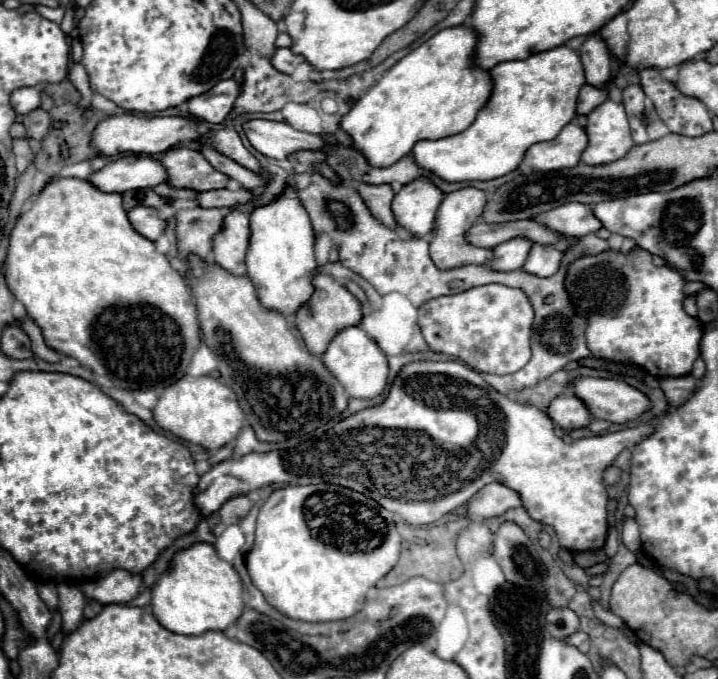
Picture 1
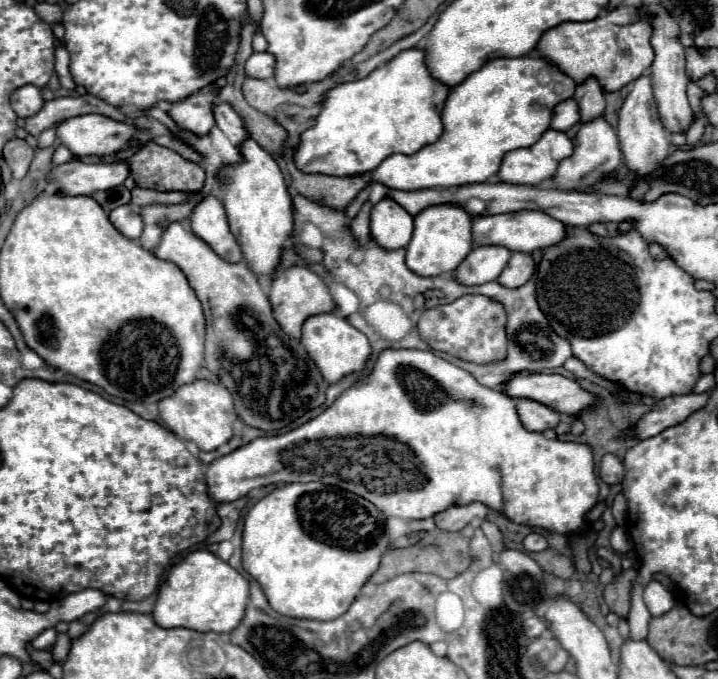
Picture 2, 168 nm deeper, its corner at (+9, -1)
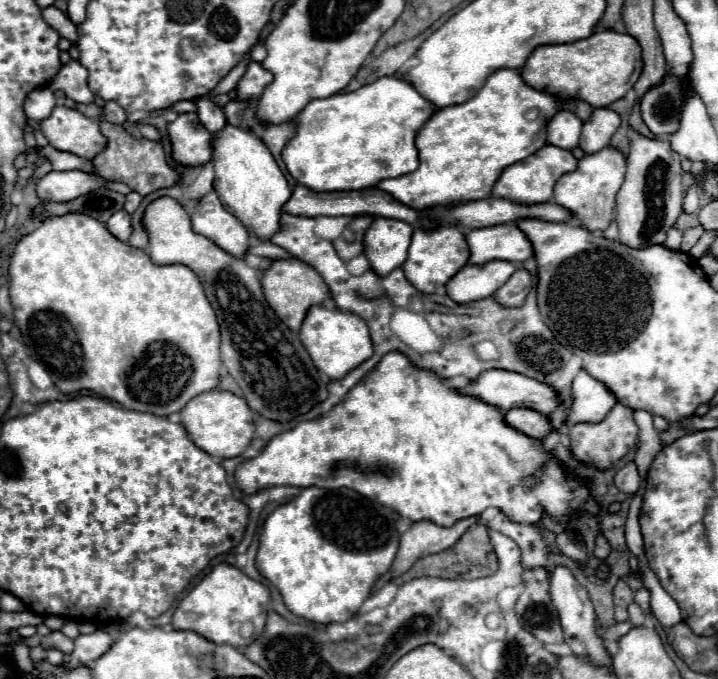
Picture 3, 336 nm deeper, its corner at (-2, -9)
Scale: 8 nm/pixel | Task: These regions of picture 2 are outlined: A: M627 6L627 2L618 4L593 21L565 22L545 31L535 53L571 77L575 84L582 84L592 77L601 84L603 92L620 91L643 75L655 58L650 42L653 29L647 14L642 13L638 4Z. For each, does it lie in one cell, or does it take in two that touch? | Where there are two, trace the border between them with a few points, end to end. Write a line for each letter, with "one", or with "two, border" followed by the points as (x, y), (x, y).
A: one

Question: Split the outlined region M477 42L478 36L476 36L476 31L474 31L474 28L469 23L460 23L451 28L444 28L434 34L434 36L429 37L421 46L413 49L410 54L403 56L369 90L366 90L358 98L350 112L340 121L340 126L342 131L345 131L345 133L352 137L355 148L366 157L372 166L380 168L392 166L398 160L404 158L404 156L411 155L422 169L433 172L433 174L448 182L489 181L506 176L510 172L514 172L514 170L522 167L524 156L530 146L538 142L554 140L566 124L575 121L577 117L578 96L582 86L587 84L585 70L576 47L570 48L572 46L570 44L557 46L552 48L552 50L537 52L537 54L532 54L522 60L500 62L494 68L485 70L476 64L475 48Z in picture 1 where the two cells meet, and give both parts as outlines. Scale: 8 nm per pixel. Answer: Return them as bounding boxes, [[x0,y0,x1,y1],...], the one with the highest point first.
[[340,23,492,166],[411,46,587,182]]

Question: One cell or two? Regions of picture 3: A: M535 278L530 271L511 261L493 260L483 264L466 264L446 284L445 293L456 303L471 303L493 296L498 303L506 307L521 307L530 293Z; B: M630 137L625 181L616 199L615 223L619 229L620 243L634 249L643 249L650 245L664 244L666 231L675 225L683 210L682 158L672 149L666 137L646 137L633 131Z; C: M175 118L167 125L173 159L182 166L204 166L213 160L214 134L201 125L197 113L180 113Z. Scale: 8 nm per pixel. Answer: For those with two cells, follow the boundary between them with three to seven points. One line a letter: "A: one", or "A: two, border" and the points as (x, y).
A: two, border (519, 266), (493, 293), (493, 296)
B: one
C: one

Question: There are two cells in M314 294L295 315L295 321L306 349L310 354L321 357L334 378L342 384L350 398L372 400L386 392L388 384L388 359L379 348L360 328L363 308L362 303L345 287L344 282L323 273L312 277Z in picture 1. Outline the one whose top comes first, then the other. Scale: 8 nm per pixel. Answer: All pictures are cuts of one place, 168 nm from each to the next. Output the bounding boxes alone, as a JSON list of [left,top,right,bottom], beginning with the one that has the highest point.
[[295,273,362,357],[321,325,389,400]]

